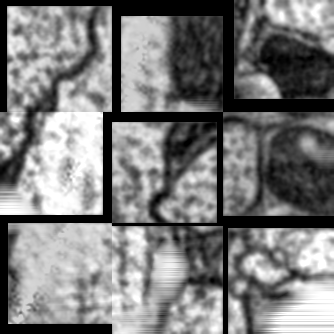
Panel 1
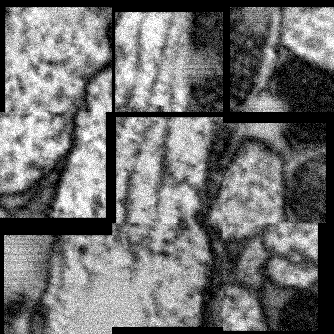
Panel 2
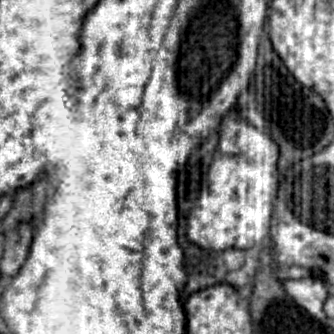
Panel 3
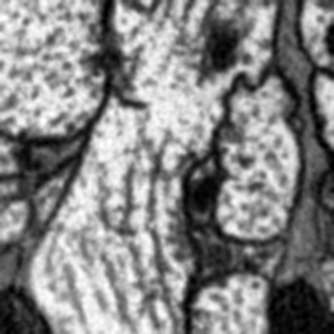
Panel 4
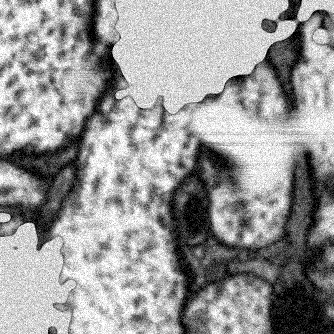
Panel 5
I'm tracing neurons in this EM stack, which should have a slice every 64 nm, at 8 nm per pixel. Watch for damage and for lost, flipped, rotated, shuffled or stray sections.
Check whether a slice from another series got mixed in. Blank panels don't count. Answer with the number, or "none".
none

